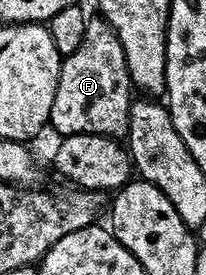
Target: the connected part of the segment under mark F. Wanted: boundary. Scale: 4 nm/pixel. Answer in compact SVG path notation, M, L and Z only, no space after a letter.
M99 16L89 17L86 24L86 36L82 36L82 44L78 44L78 48L72 54L63 55L60 64L60 75L58 76L58 84L54 92L54 104L52 105L52 117L50 119L51 129L57 130L57 135L63 136L66 134L101 134L107 138L114 138L117 140L123 139L128 133L128 113L134 101L134 87L132 85L132 77L128 75L128 65L126 64L126 56L122 52L122 44L118 40L118 36L110 28L110 24L105 22Z

